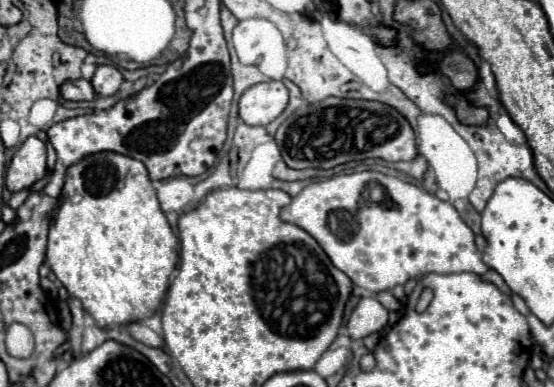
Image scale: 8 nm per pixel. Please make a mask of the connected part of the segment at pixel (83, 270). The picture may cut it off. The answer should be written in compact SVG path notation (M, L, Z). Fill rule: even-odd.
M94 153L92 157L84 157L76 165L70 165L56 213L50 221L46 263L68 293L82 301L84 311L90 313L100 327L110 323L124 325L150 317L160 309L164 291L168 289L168 281L178 263L178 239L160 209L148 169L142 161L120 153Z

